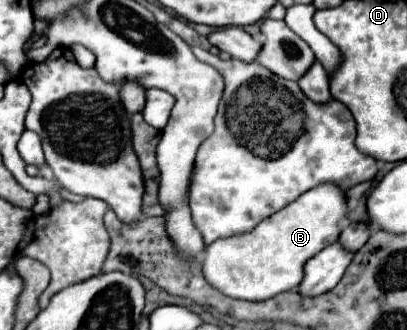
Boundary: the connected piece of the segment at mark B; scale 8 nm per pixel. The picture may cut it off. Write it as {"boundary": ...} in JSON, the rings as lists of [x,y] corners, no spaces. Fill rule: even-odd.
{"boundary":[[[330,182],[320,184],[252,230],[220,238],[206,246],[204,276],[222,294],[238,300],[268,300],[270,296],[292,290],[304,278],[306,260],[338,240],[338,224],[346,218],[346,212],[348,200],[344,188]]]}

